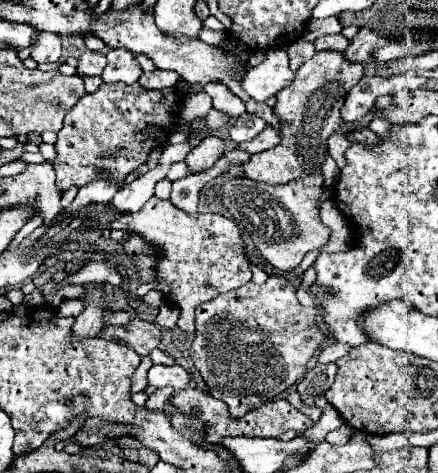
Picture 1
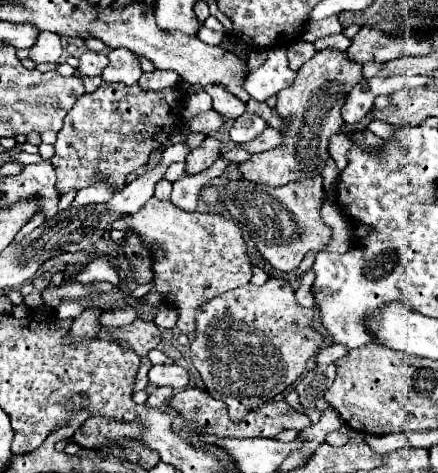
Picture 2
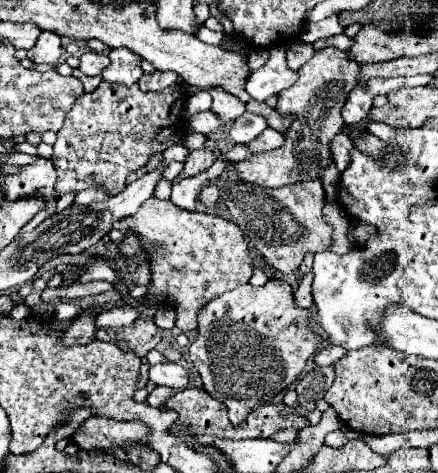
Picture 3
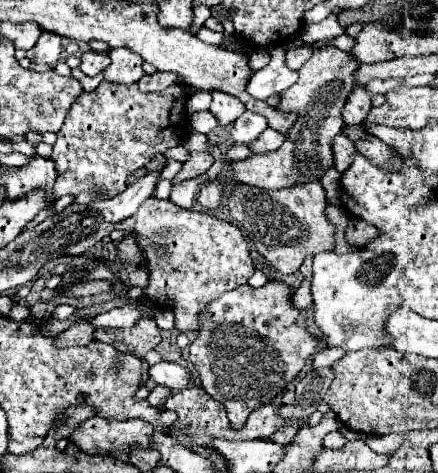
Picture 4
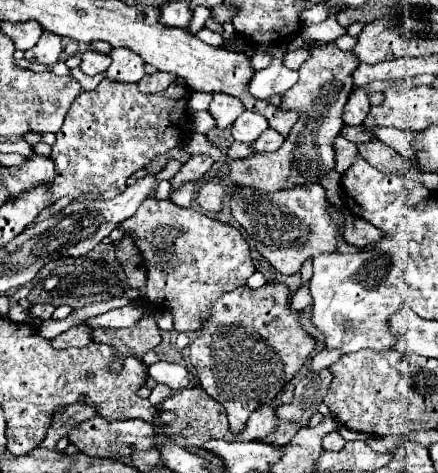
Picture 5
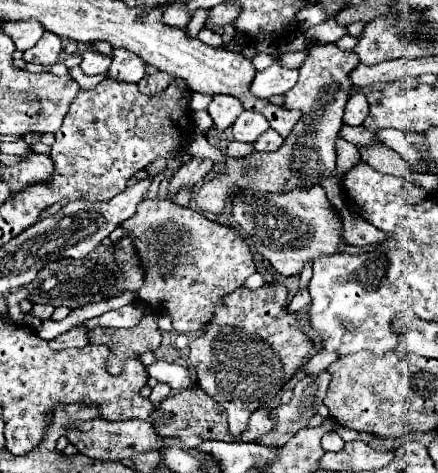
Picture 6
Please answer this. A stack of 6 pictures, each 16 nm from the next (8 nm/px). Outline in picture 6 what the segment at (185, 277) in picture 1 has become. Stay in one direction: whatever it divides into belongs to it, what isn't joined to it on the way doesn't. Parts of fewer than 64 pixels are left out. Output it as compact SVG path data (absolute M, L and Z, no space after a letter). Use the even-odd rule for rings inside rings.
M170 200L140 202L136 214L120 226L132 240L144 270L144 284L136 290L136 300L156 308L152 312L168 314L178 334L202 330L214 316L214 304L256 272L250 248L236 230Z

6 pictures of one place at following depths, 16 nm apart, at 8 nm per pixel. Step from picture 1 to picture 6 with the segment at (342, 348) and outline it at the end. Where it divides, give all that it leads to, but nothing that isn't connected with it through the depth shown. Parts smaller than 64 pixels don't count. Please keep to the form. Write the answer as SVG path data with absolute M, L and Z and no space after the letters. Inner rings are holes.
M318 352L318 354L314 354L314 356L304 364L304 372L306 372L306 374L320 374L320 372L326 370L336 358L338 358L338 354L334 354L334 352Z

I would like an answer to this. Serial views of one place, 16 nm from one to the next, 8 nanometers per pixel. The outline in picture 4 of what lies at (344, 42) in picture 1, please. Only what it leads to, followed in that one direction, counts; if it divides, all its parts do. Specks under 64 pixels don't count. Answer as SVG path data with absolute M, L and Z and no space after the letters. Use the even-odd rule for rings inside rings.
M342 34L342 36L338 36L338 38L332 40L332 42L316 42L314 46L324 46L324 44L332 44L332 46L336 46L336 48L340 48L340 50L350 50L356 42L354 42L354 38L350 38L348 34Z

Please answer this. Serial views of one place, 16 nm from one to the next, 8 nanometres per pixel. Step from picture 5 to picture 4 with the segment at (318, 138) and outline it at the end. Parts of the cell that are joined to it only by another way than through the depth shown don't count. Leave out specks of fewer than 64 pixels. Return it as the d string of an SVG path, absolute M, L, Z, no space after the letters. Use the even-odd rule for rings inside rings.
M336 46L314 48L312 56L298 70L298 82L282 94L278 104L278 110L282 112L300 114L296 124L290 128L284 144L274 152L250 156L246 162L228 160L232 168L232 182L248 184L260 190L280 190L292 184L304 184L310 178L322 178L322 174L334 166L332 140L344 126L342 108L354 88L354 72L358 66L360 62L350 52L342 52ZM210 180L200 188L198 194L198 204L206 210L218 210L220 208L220 200L222 200L222 186L218 184L218 180Z

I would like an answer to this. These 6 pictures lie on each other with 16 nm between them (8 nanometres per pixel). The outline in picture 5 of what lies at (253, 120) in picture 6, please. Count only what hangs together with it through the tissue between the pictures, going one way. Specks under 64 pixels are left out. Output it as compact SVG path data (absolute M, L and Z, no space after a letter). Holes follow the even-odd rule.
M244 112L232 124L232 136L236 142L254 142L268 128L268 120L256 112Z

